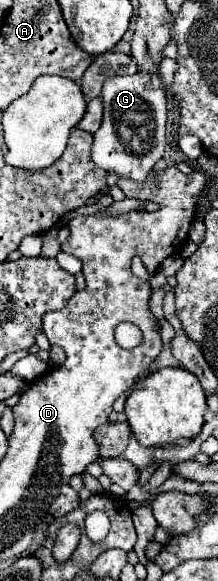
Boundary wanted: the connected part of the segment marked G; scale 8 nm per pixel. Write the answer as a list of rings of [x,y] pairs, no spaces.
[[[138,71],[130,77],[112,77],[102,89],[104,121],[94,135],[92,161],[118,177],[144,183],[150,169],[164,157],[166,147],[166,93],[156,73]]]

